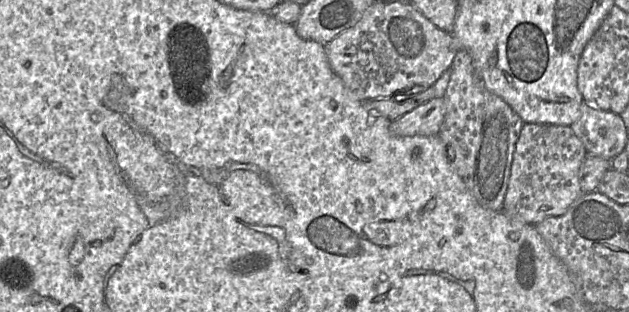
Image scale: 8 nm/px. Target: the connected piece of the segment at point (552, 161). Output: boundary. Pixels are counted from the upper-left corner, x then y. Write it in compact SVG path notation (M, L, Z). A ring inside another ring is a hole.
M524 123L516 142L502 210L532 225L547 217L563 215L583 194L579 170L586 156L583 143L570 126Z

